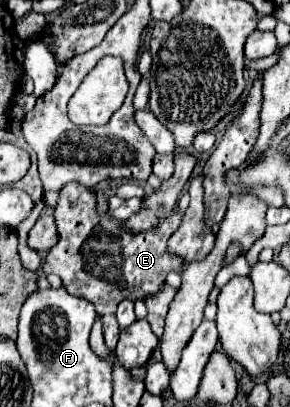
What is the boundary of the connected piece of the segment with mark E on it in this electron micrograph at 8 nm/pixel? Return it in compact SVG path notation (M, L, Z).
M70 183L60 191L54 217L60 239L48 251L46 265L42 269L44 273L60 275L66 291L90 301L98 315L116 313L122 299L144 301L146 297L156 295L162 289L166 275L170 271L182 271L184 267L182 257L168 251L168 239L182 223L182 215L178 211L168 215L166 223L162 223L158 231L126 235L114 217L96 213L96 195L92 189L80 183Z

